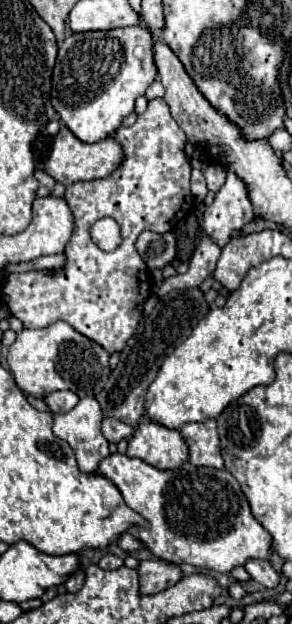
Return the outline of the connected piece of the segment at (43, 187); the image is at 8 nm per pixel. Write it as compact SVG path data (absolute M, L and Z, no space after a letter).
M38 170L36 174L36 180L40 182L40 188L38 188L38 196L48 196L50 192L52 192L52 188L54 188L54 178L52 176L48 176L46 172L42 172L42 170Z

